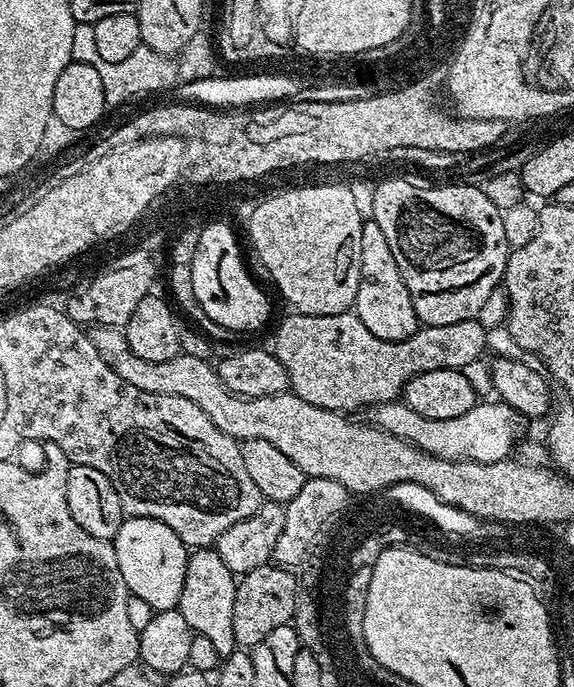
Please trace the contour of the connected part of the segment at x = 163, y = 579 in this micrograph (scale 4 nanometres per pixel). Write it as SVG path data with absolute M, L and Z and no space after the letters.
M128 516L122 526L118 526L118 534L110 543L114 546L114 558L118 560L122 582L126 582L131 595L142 598L153 612L177 607L186 582L190 549L174 530L170 530L170 526L166 526L166 522L145 516Z

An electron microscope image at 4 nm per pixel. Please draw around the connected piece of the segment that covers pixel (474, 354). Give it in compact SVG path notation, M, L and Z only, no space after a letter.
M355 311L329 316L301 316L291 314L276 328L275 356L288 375L288 388L292 395L319 408L341 414L356 414L359 408L371 409L378 404L391 404L403 393L404 387L419 372L443 368L471 369L471 364L484 352L488 344L489 329L477 319L454 322L450 326L420 326L405 340L374 338L357 318Z

